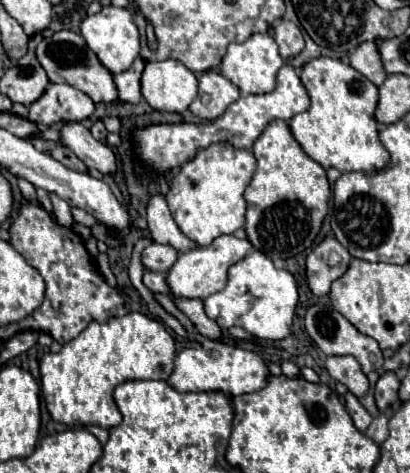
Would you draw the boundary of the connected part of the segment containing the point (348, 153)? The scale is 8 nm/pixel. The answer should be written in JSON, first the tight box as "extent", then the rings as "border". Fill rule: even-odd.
{"extent":[289,58,389,172],"border":[[[333,58],[309,60],[299,78],[307,88],[311,106],[293,116],[289,122],[291,134],[301,144],[303,152],[319,162],[323,168],[337,168],[339,172],[379,170],[389,162],[389,152],[377,138],[377,122],[373,110],[377,106],[377,86],[349,64]]]}

